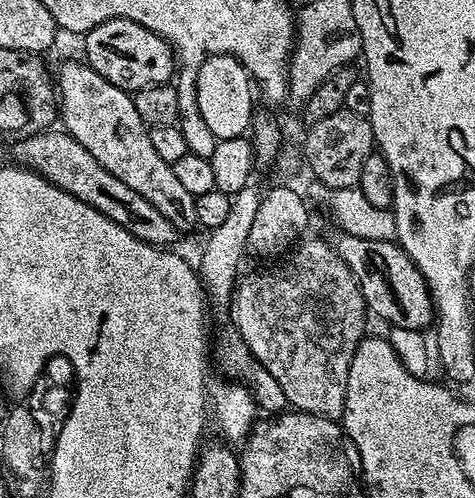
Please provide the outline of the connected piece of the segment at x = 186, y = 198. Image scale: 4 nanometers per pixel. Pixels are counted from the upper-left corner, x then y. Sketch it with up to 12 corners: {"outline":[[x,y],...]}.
{"outline":[[57,68],[57,112],[109,174],[194,229],[196,197],[157,154],[132,93]]}

